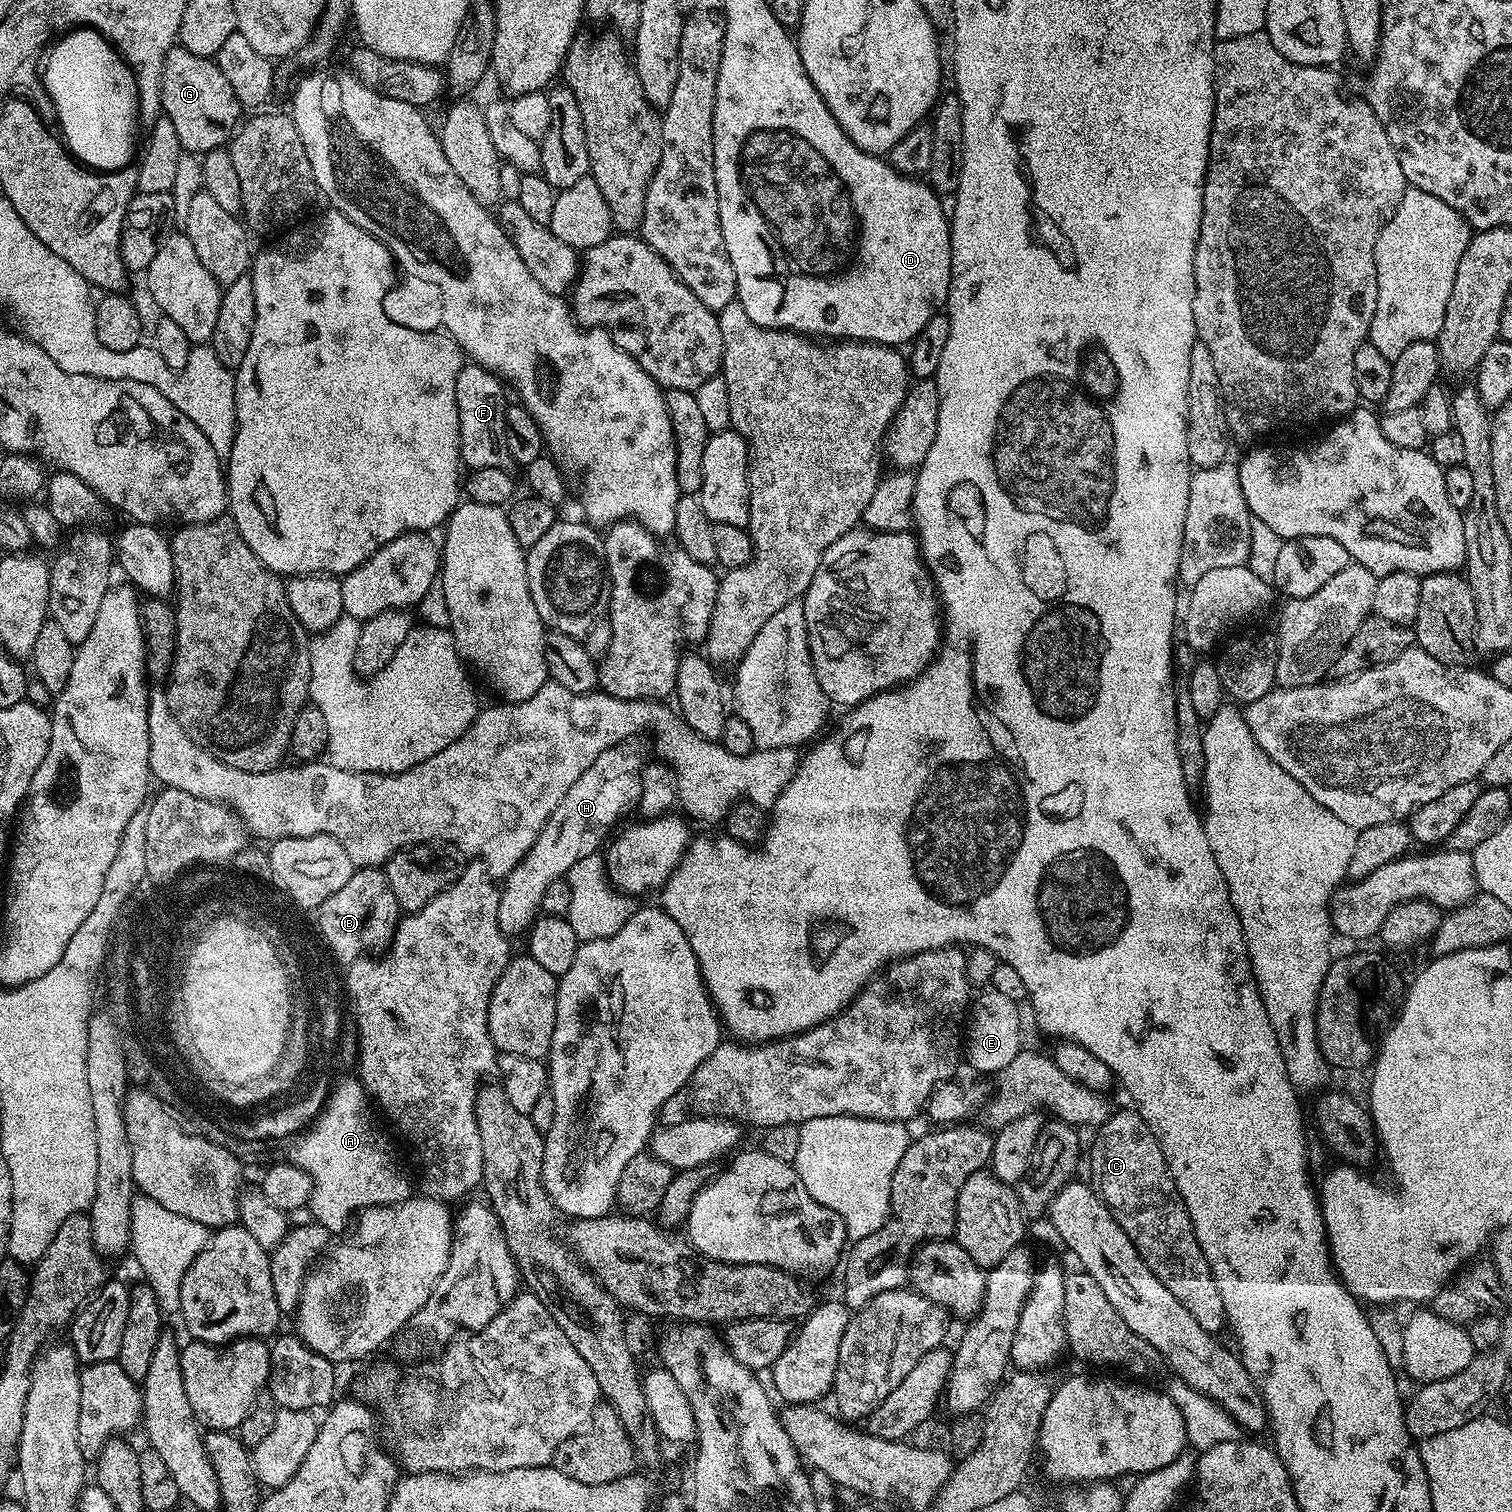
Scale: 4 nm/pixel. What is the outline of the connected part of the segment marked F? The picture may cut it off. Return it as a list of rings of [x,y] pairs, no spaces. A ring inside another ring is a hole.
[[[475,362],[465,363],[456,379],[456,405],[460,427],[460,458],[468,470],[494,466],[511,469],[510,450],[506,447],[506,410],[509,397],[504,397],[505,385],[499,376],[487,372]]]

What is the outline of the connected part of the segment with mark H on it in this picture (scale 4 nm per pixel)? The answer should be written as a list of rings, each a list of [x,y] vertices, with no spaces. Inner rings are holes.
[[[640,738],[624,740],[618,746],[612,746],[610,750],[598,754],[598,758],[594,758],[593,764],[578,777],[578,782],[574,782],[574,786],[570,786],[570,790],[566,790],[562,802],[558,802],[558,806],[554,806],[554,814],[550,814],[546,826],[542,826],[534,846],[530,846],[530,850],[524,855],[522,862],[518,862],[518,866],[514,866],[510,875],[504,877],[500,888],[498,922],[501,930],[509,937],[515,938],[519,932],[520,935],[527,933],[528,929],[536,923],[541,915],[542,893],[546,890],[546,886],[550,886],[550,882],[565,879],[572,871],[572,867],[578,862],[582,862],[582,858],[597,855],[605,847],[609,837],[613,835],[614,829],[621,823],[619,820],[639,809],[642,798],[640,774],[644,771],[646,763],[642,741],[643,739]]]

